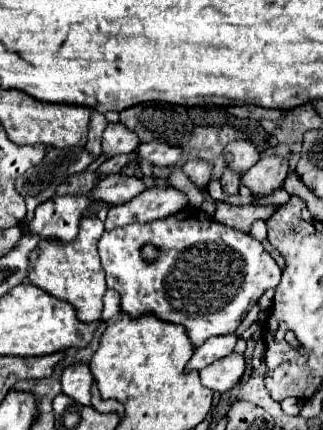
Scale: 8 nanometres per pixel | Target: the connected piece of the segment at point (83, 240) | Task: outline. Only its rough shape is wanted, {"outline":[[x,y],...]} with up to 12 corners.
{"outline":[[84,217],[76,241],[40,241],[28,281],[98,321],[106,293],[104,223]]}

